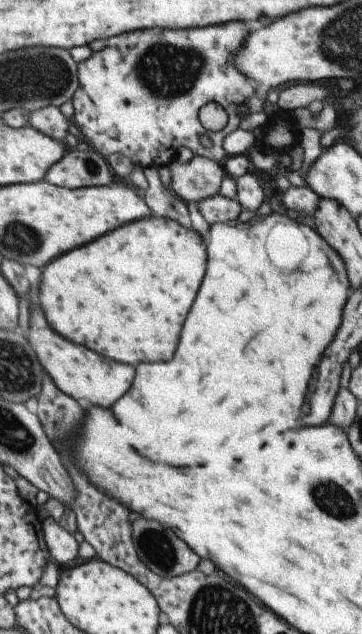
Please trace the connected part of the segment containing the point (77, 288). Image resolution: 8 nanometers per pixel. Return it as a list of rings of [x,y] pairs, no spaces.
[[[153,213],[149,216],[140,218],[140,221],[134,221],[134,223],[128,223],[128,225],[122,225],[86,245],[71,249],[68,253],[63,253],[53,260],[48,262],[41,270],[41,283],[39,292],[36,293],[35,301],[41,307],[44,312],[45,318],[49,323],[49,326],[62,335],[64,339],[70,339],[78,345],[84,345],[112,361],[120,361],[120,363],[128,363],[128,365],[136,365],[136,363],[142,363],[142,361],[168,361],[172,355],[174,355],[174,349],[176,349],[176,343],[178,343],[178,335],[180,335],[180,329],[182,329],[182,323],[184,323],[184,317],[194,301],[194,295],[200,287],[200,281],[202,281],[202,275],[204,275],[204,267],[206,267],[206,246],[204,237],[200,236],[197,232],[194,232],[188,225],[183,226],[180,221],[172,218],[164,218],[162,216],[155,216]]]

